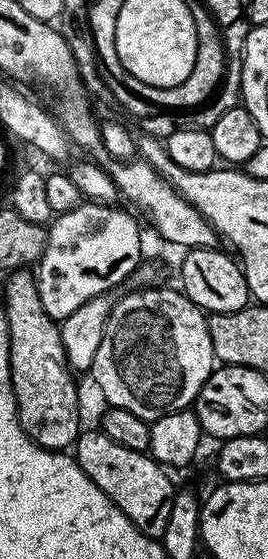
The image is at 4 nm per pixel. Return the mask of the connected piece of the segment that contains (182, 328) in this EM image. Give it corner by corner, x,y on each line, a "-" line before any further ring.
133,288
122,302
121,299
114,301
113,311
103,332
99,352
95,352
91,371
91,377
97,381
97,386
109,406
127,408
127,412
135,412
135,416
150,424
156,418
162,418
176,410
190,409
197,399
199,388
203,388
215,369
206,311
196,306
180,289
153,289

